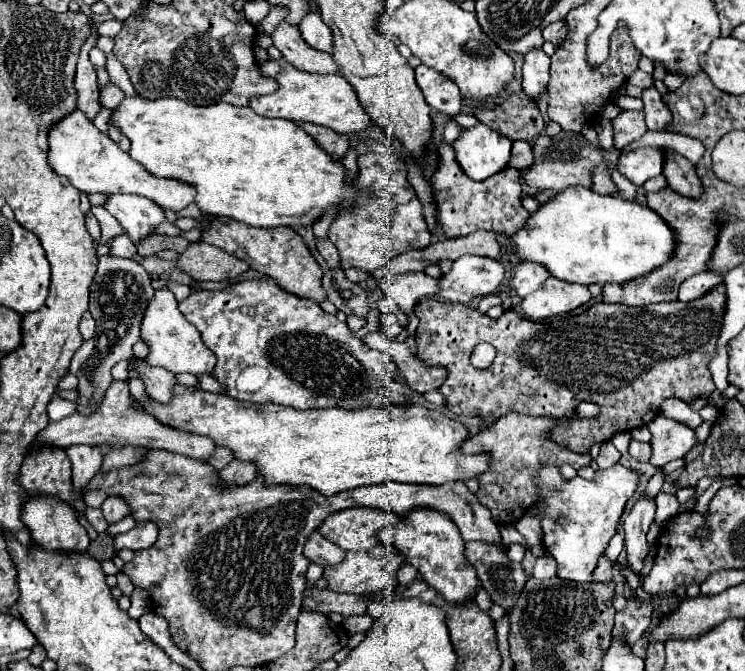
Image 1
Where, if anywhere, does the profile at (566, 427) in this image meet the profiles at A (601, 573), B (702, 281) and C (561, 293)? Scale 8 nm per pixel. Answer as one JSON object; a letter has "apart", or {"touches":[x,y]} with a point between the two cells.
{"A":"apart","B":{"touches":[700,296]},"C":{"touches":[548,317]}}

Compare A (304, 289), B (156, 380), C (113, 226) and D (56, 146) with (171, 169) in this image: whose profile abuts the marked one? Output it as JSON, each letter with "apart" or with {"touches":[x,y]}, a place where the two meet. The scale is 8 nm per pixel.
{"A":{"touches":[254,226]},"B":"apart","C":"apart","D":{"touches":[163,177]}}

